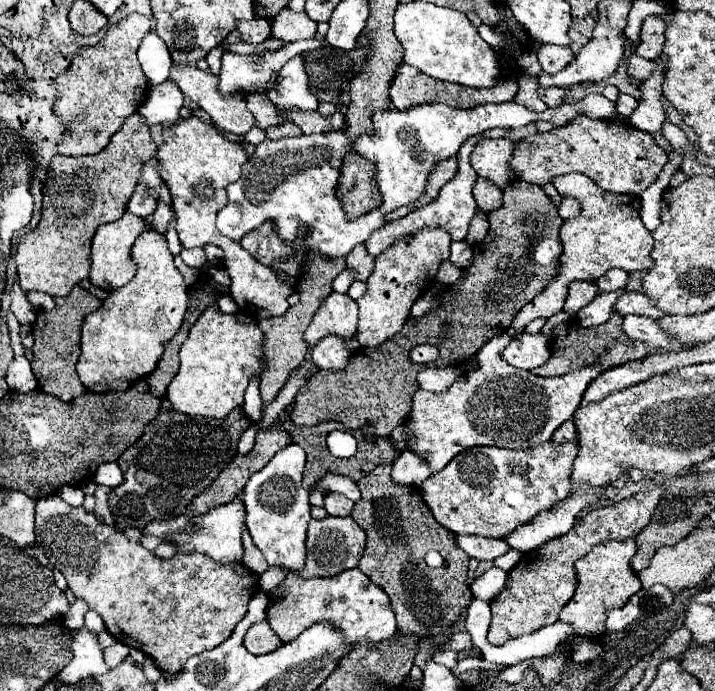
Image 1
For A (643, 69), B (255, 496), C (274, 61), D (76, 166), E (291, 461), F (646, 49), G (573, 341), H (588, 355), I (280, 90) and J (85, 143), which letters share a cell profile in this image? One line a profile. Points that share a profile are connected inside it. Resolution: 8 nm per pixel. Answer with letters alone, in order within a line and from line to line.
A
B E
C
D
F
G H
I
J

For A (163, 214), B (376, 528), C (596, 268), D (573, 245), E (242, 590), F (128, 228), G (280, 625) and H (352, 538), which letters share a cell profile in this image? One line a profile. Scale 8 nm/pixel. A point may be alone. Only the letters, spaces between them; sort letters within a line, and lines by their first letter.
A
B
C D
E
F
G
H

